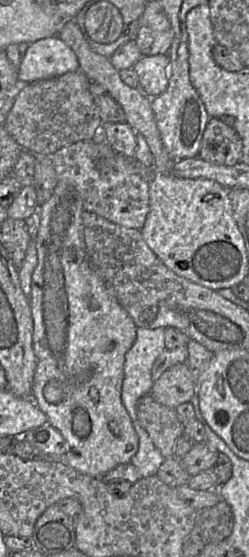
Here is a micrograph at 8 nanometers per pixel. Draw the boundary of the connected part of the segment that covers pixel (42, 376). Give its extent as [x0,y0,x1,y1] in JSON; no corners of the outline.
[30,180,138,477]

